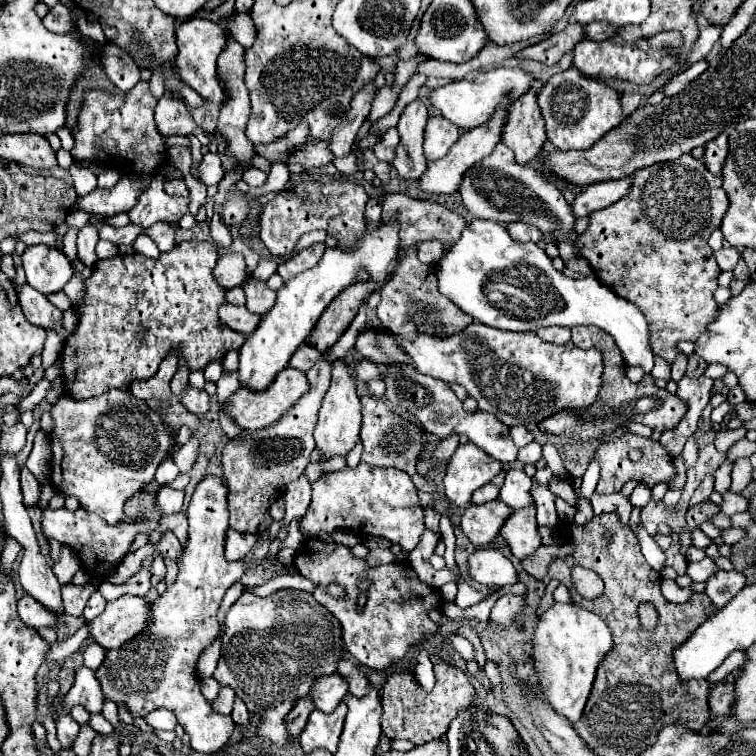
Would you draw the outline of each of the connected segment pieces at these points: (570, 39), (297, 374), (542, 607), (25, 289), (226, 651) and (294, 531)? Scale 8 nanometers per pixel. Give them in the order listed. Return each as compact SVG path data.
M571 20L565 26L565 30L517 52L515 58L529 58L529 60L537 60L537 62L543 62L547 66L553 66L561 60L563 54L571 52L579 40L583 40L583 26L575 20Z
M287 366L285 370L281 370L275 378L275 382L263 390L263 392L251 392L251 390L243 390L239 388L231 400L225 404L225 412L231 414L235 418L235 422L243 428L243 430L259 430L259 428L267 428L275 422L279 422L289 410L291 406L305 394L309 392L309 380L305 376L305 372L295 370L291 366Z
M551 579L546 587L544 597L542 597L537 607L536 614L538 616L540 616L543 612L548 610L555 603L553 599L553 592L555 590L555 585L556 585L555 579Z
M23 284L19 290L19 306L25 314L25 318L31 324L37 326L45 326L45 328L53 328L59 332L59 336L65 340L69 334L63 328L63 314L59 308L55 308L45 294L37 292L35 288L31 288L29 284Z
M277 590L271 596L261 598L255 596L253 592L243 592L241 598L225 614L223 634L221 634L221 658L217 662L213 678L221 686L231 686L251 712L261 714L263 724L259 728L259 736L269 738L279 748L287 748L285 744L291 742L291 736L285 730L287 712L291 710L297 698L307 696L311 682L315 682L319 674L333 674L335 664L343 656L345 650L341 640L341 626L333 618L333 614L327 612L327 608L323 608L313 598L313 594L301 590Z
M293 520L293 522L289 524L289 534L287 534L287 538L281 540L281 544L279 544L279 550L283 550L283 548L297 548L297 546L301 546L301 542L303 542L303 534L301 534L301 530L299 530L297 520Z

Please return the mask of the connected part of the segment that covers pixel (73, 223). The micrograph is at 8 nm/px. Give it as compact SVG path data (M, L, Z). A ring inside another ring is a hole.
M84 211L70 212L66 218L69 228L82 228L89 221L90 215Z

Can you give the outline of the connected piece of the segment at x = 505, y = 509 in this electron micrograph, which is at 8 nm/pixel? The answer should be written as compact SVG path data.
M501 500L471 504L461 516L461 530L475 546L483 548L497 536L497 532L501 530L503 522L509 518L511 512L513 510Z

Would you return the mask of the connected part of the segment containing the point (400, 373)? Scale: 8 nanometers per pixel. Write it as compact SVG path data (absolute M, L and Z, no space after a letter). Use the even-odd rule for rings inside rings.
M389 364L381 370L381 380L387 384L385 398L387 402L401 406L401 410L413 414L427 432L435 434L439 440L449 436L467 436L475 446L485 450L489 456L497 458L503 464L511 464L517 460L517 446L511 438L507 438L507 426L499 422L493 414L483 410L467 412L461 406L461 400L449 388L447 382L421 374L413 364ZM493 438L493 444L491 444Z

